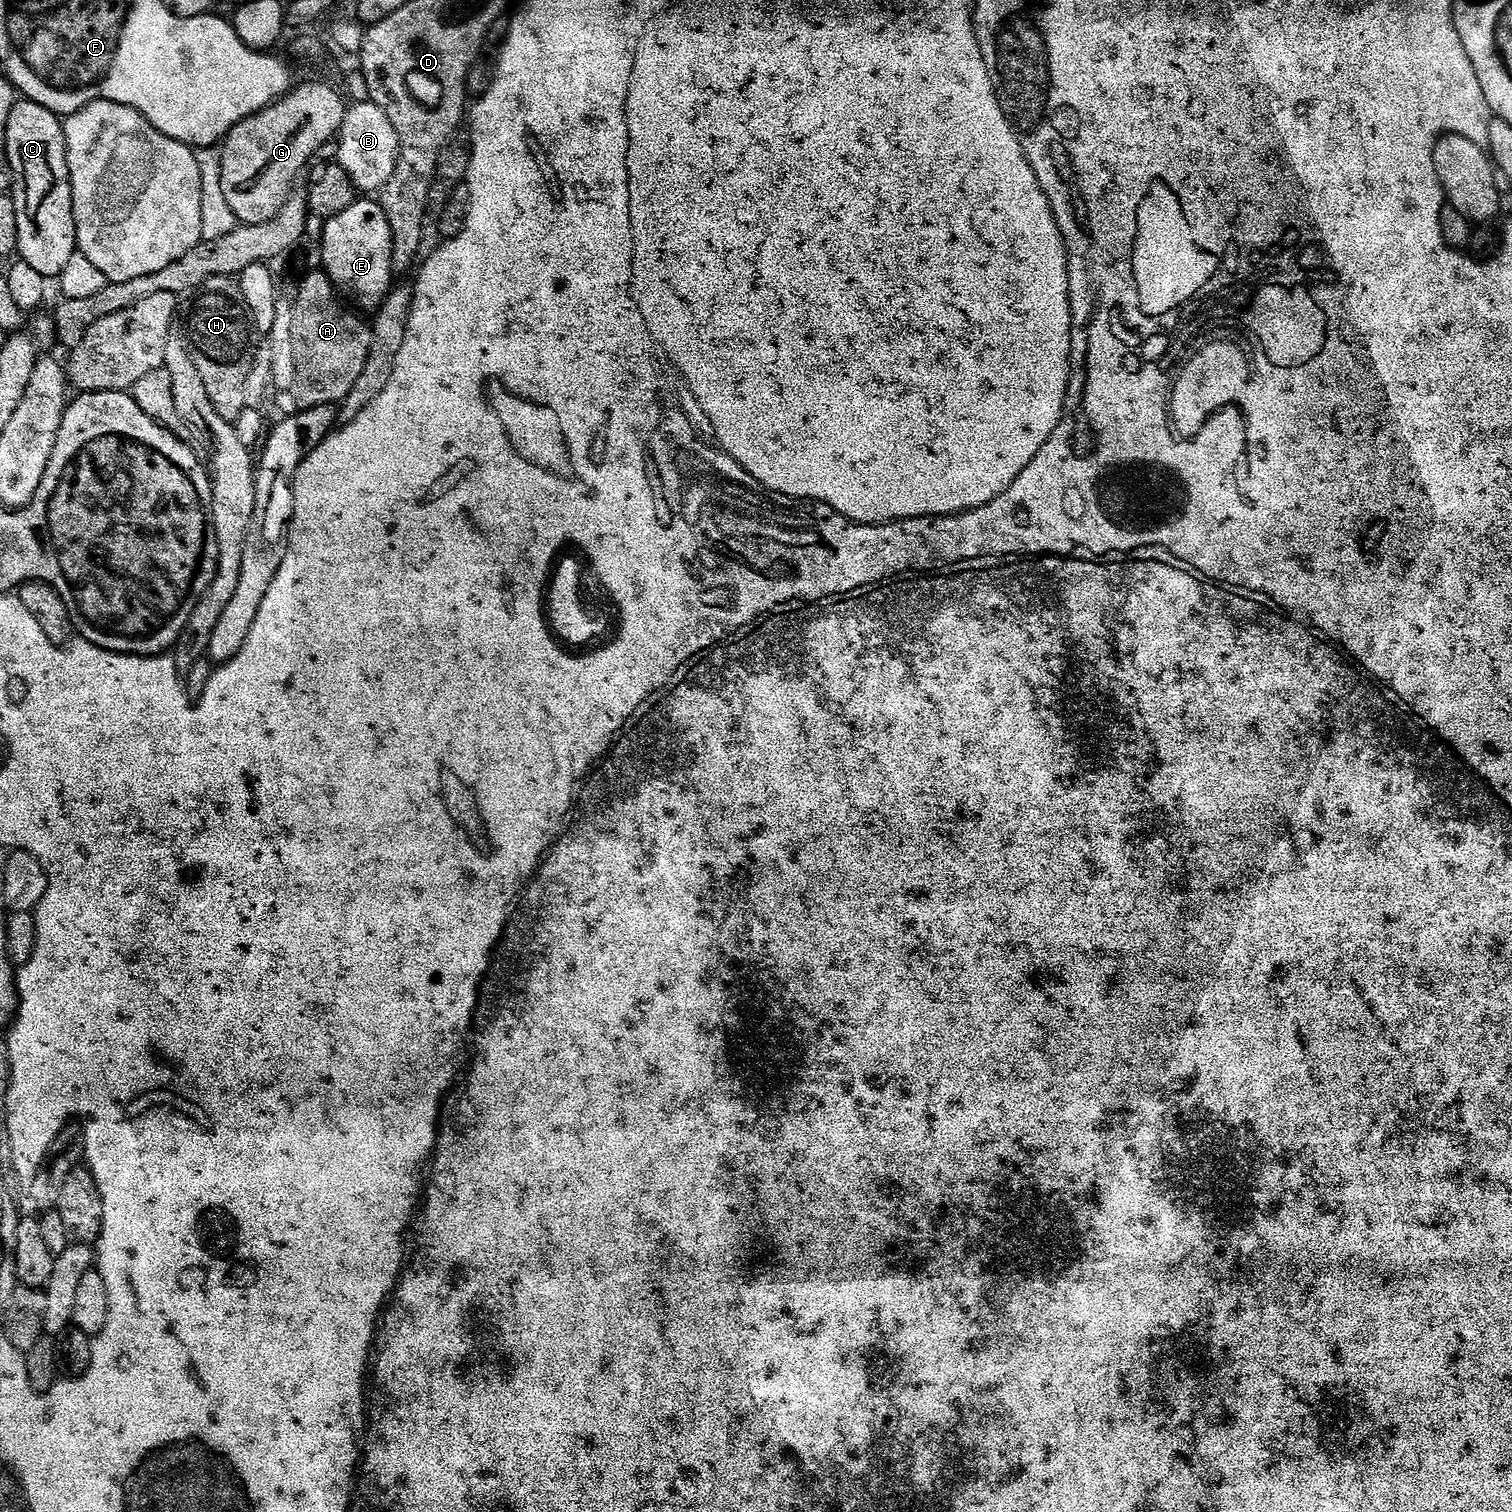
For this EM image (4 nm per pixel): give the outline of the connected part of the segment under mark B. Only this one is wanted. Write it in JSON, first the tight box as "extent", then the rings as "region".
{"extent":[334,102,400,194],"region":[[[371,102],[363,103],[356,104],[353,108],[351,105],[345,111],[344,121],[334,144],[337,156],[335,159],[357,193],[376,194],[384,189],[386,182],[390,182],[394,174],[397,154],[400,152],[400,139],[378,105]]]}

